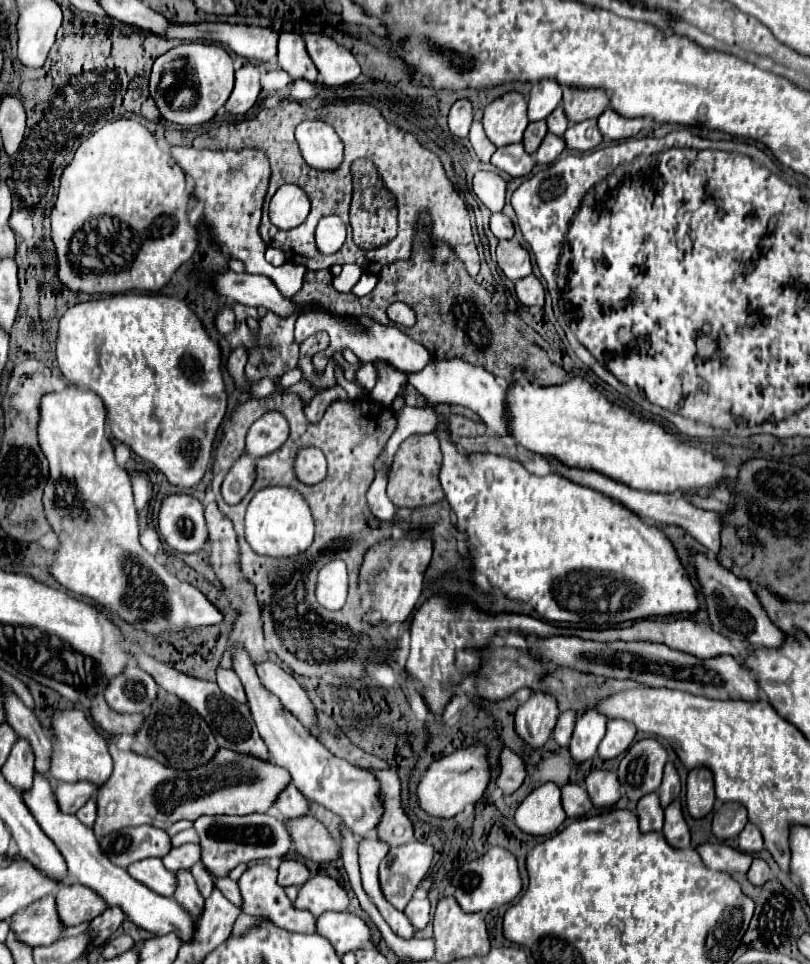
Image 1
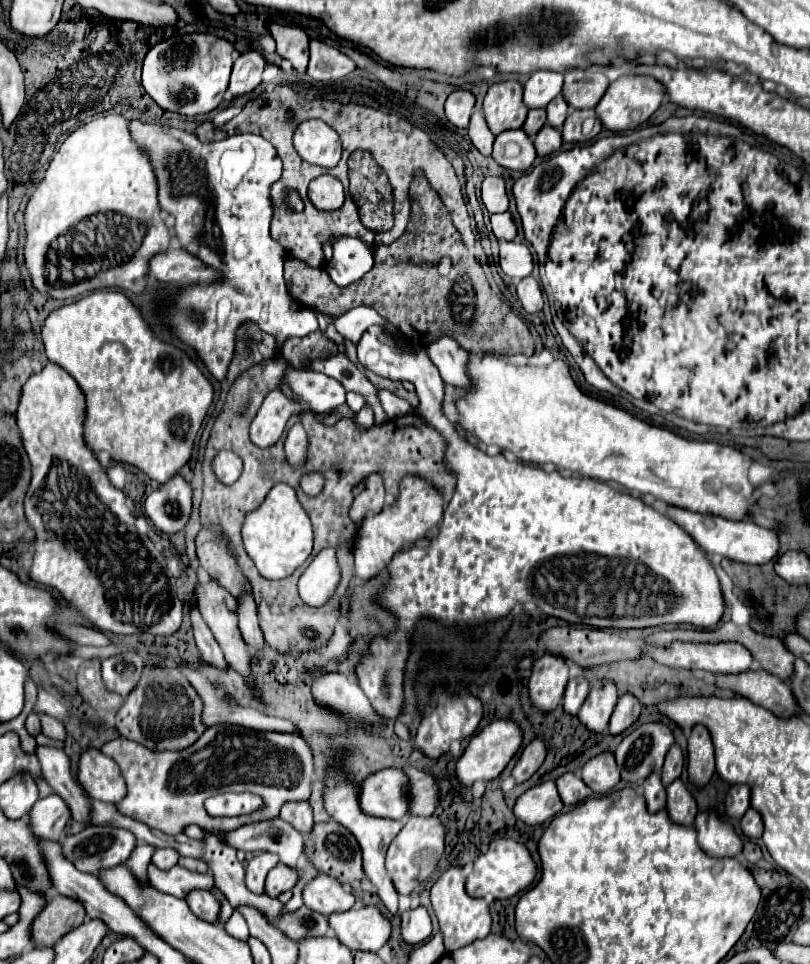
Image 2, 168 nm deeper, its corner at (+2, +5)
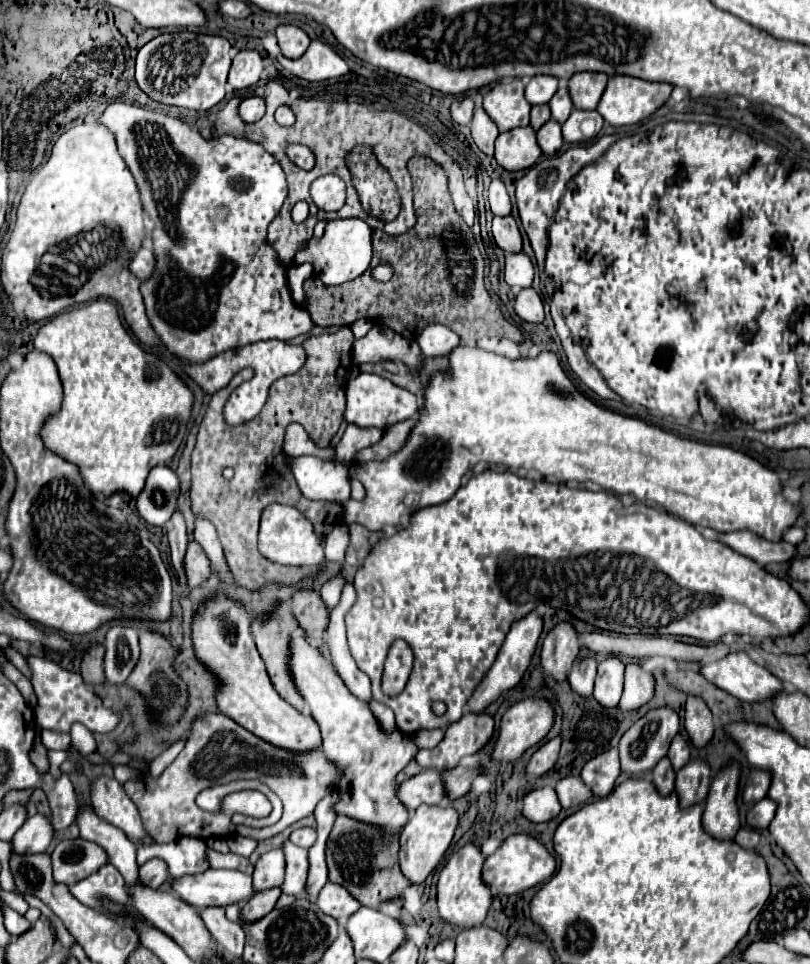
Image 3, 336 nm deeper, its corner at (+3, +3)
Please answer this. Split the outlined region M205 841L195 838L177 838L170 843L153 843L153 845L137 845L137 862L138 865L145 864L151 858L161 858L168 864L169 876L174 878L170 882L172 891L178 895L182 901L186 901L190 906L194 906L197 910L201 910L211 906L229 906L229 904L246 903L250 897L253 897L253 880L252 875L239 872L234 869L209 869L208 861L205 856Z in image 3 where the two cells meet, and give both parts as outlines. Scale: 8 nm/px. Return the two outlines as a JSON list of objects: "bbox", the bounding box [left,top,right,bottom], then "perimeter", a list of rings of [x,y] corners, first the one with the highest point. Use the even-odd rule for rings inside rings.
[{"bbox":[137,838,209,878],"perimeter":[[[177,838],[170,843],[137,845],[137,862],[142,865],[151,858],[161,858],[168,864],[169,876],[179,878],[209,869],[205,847],[205,841],[195,838]]]},{"bbox":[170,869,254,911],"perimeter":[[[207,869],[182,875],[174,878],[170,886],[175,895],[199,911],[211,906],[242,905],[254,893],[252,875],[234,869]]]}]

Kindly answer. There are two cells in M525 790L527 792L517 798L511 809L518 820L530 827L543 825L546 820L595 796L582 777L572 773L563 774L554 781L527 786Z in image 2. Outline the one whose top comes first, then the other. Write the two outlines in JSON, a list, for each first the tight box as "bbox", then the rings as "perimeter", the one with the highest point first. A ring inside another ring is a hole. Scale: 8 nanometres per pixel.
[{"bbox":[554,773,595,809],"perimeter":[[[566,773],[554,781],[565,809],[574,808],[589,797],[595,796],[582,777],[576,774]]]},{"bbox":[511,780,566,827],"perimeter":[[[546,780],[527,786],[525,790],[527,792],[517,798],[515,806],[512,804],[511,809],[518,820],[530,827],[543,825],[546,820],[548,821],[566,810],[559,797],[555,781]]]}]

